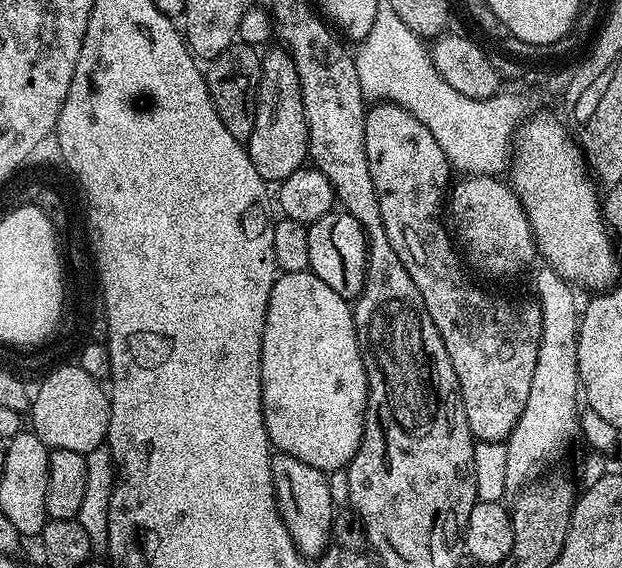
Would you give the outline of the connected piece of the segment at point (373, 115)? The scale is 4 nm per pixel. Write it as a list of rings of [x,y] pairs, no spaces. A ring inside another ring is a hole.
[[[386,99],[372,105],[375,106],[366,110],[365,155],[377,203],[381,207],[381,223],[385,227],[385,235],[393,246],[393,251],[397,251],[397,259],[401,259],[405,271],[409,271],[409,279],[417,283],[417,291],[421,291],[425,311],[429,311],[445,343],[449,363],[453,363],[453,371],[457,371],[459,394],[463,400],[465,419],[471,428],[471,436],[479,441],[506,442],[517,427],[529,396],[541,343],[542,309],[539,302],[531,297],[494,297],[493,294],[478,289],[467,278],[467,273],[455,254],[456,246],[453,244],[452,234],[444,218],[443,221],[439,218],[442,213],[444,216],[445,198],[453,181],[453,168],[447,162],[445,151],[441,151],[437,139],[433,139],[433,131],[429,131],[429,127],[425,127],[425,123],[421,123],[421,119],[417,119],[407,109]]]

